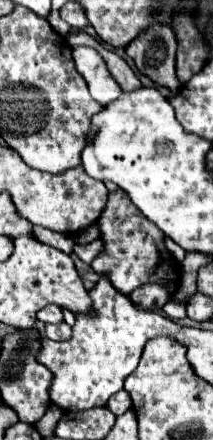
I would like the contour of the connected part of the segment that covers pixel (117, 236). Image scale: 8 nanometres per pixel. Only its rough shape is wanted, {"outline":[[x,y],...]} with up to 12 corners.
{"outline":[[108,194],[104,248],[90,266],[120,294],[178,284],[164,234],[126,198]]}

